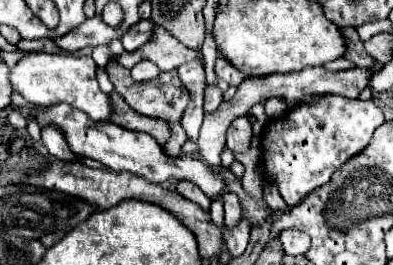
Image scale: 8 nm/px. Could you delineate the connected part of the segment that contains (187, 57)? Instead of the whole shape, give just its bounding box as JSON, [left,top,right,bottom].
[118,25,204,71]

